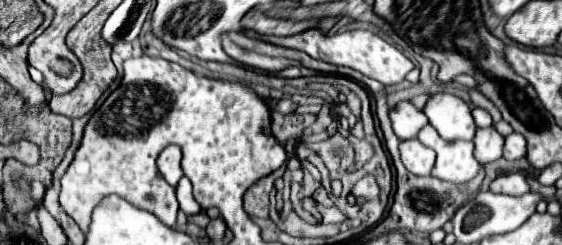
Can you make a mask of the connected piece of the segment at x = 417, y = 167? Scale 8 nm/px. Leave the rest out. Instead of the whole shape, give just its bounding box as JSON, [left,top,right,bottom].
[400,138,434,176]

